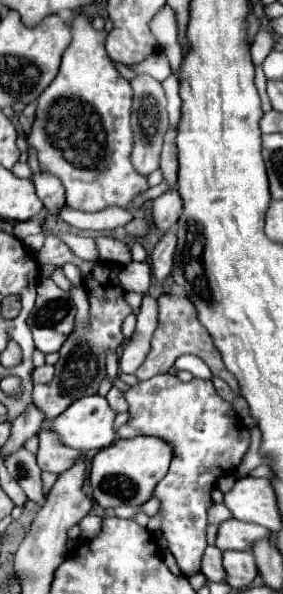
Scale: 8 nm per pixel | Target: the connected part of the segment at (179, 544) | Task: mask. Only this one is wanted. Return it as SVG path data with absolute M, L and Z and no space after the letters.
M173 374L153 376L125 392L131 418L117 430L119 438L155 436L173 448L167 476L157 484L153 496L161 502L161 534L183 576L201 572L201 558L207 546L207 510L213 506L211 492L225 472L233 472L249 450L249 430L237 418L227 400L217 396L211 380L179 382Z

